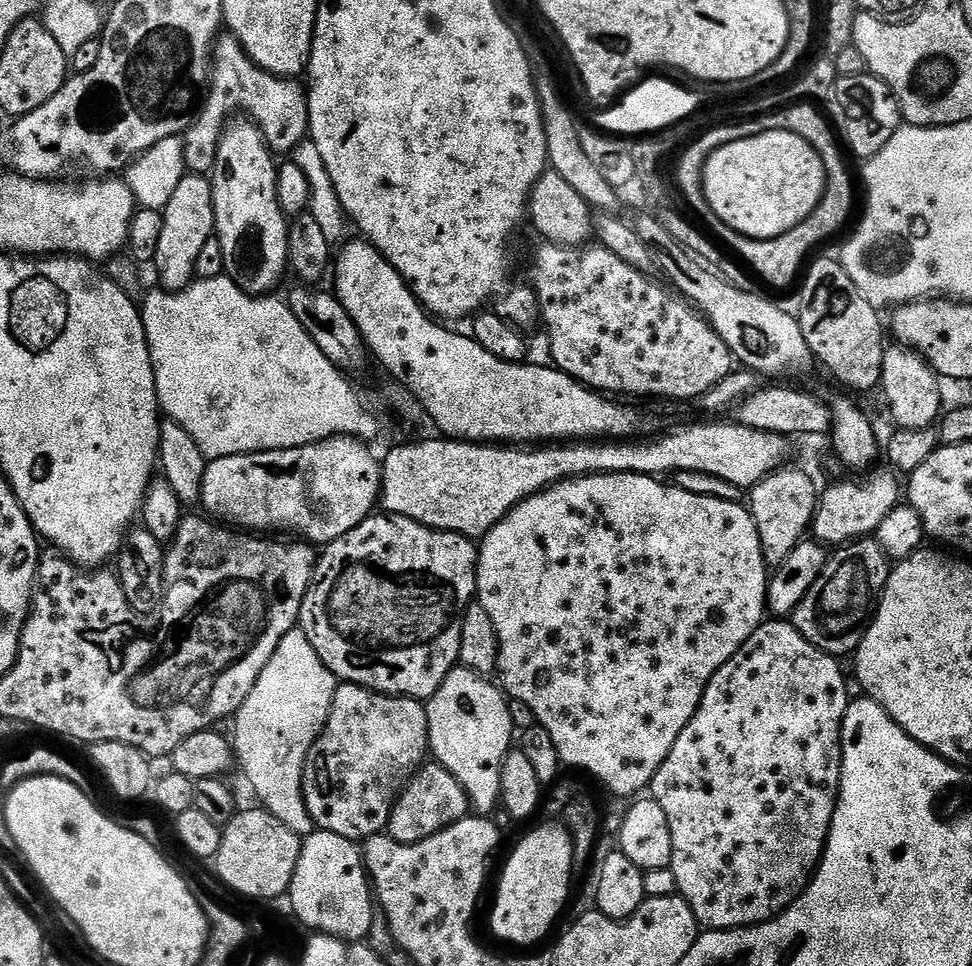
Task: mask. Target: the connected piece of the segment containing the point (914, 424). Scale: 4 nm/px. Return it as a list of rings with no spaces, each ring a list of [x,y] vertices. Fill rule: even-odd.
[[[903,346],[885,347],[882,362],[882,378],[879,387],[884,388],[888,408],[896,419],[897,429],[922,430],[931,428],[941,419],[940,384],[941,377],[924,361],[919,352]]]

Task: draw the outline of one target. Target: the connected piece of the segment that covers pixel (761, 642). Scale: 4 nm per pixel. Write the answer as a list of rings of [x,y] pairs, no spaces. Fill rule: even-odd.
[[[769,619],[760,625],[760,629],[738,650],[738,654],[734,654],[734,658],[730,658],[730,662],[726,662],[726,666],[722,666],[714,674],[714,678],[706,686],[694,718],[690,718],[686,730],[678,734],[678,742],[674,742],[666,762],[662,762],[662,766],[656,771],[650,785],[650,796],[659,802],[662,810],[666,810],[666,822],[670,822],[672,839],[670,867],[676,891],[696,915],[697,925],[708,930],[727,930],[765,924],[779,916],[785,908],[789,908],[812,879],[816,866],[824,855],[828,831],[832,828],[832,819],[836,813],[836,801],[840,798],[840,732],[850,703],[848,684],[844,681],[840,664],[837,657],[827,656],[825,652],[815,648],[787,619]]]

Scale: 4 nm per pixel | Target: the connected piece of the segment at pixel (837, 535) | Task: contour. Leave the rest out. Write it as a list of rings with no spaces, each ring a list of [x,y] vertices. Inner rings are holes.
[[[876,466],[861,480],[841,479],[823,489],[814,517],[814,536],[825,546],[843,546],[875,533],[877,526],[902,500],[902,480],[891,467]],[[900,479],[900,480],[899,480]],[[816,532],[816,533],[815,533]]]

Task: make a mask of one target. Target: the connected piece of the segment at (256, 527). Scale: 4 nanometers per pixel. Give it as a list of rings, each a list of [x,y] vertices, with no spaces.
[[[333,438],[297,448],[279,448],[273,452],[251,452],[245,456],[208,460],[204,465],[199,503],[204,504],[203,511],[209,517],[240,530],[272,534],[275,528],[281,528],[284,532],[293,532],[296,535],[293,537],[303,538],[313,546],[333,544],[373,515],[375,508],[372,507],[377,507],[380,498],[381,465],[360,444],[363,443],[356,438]]]

